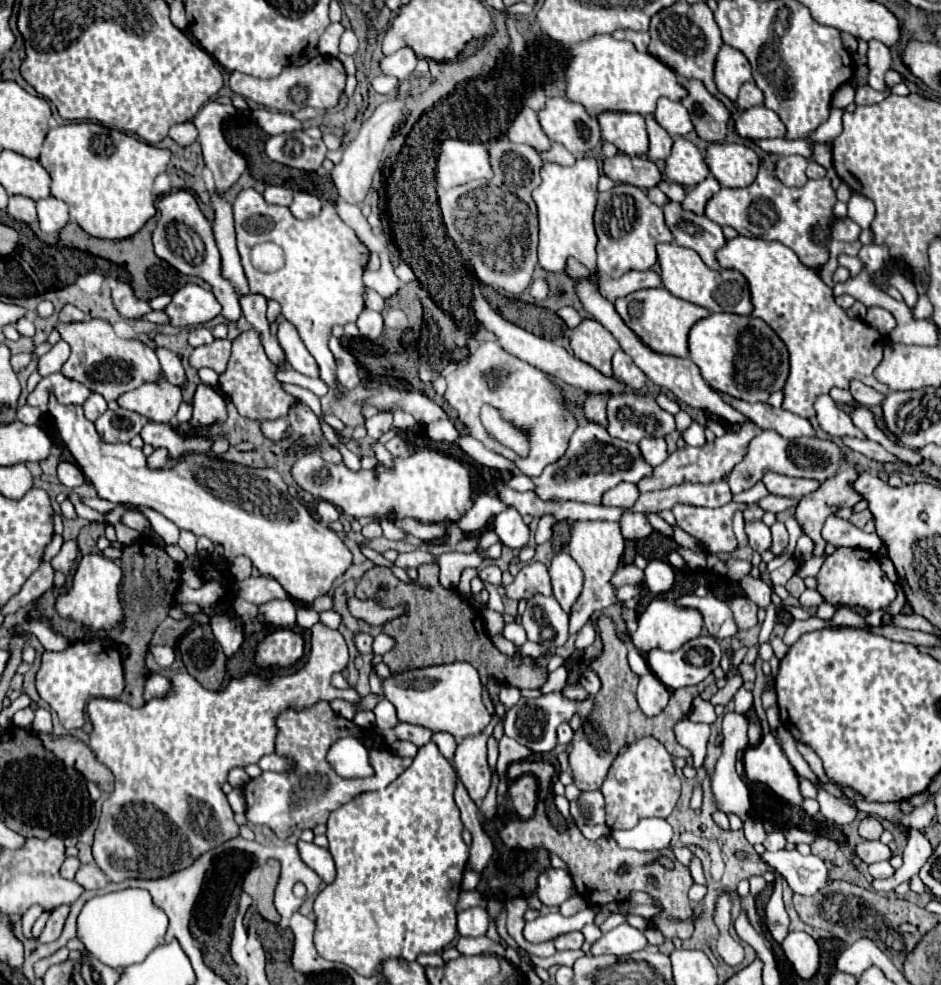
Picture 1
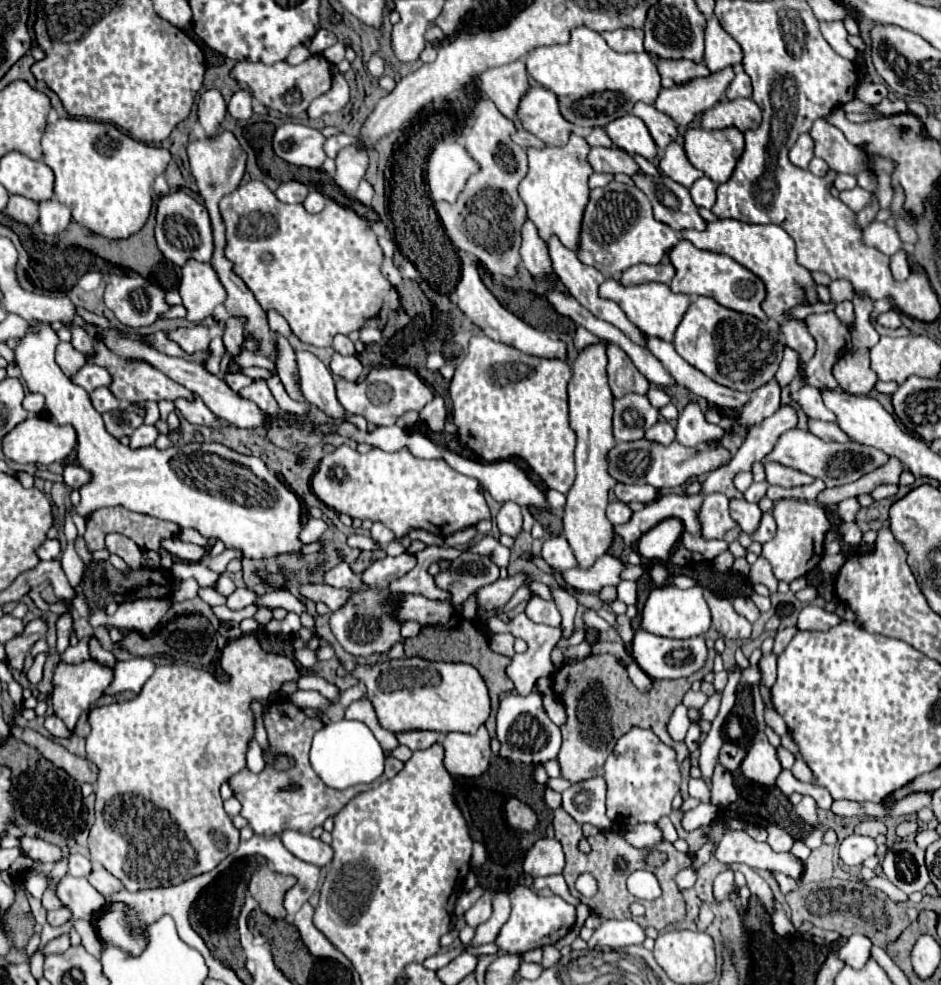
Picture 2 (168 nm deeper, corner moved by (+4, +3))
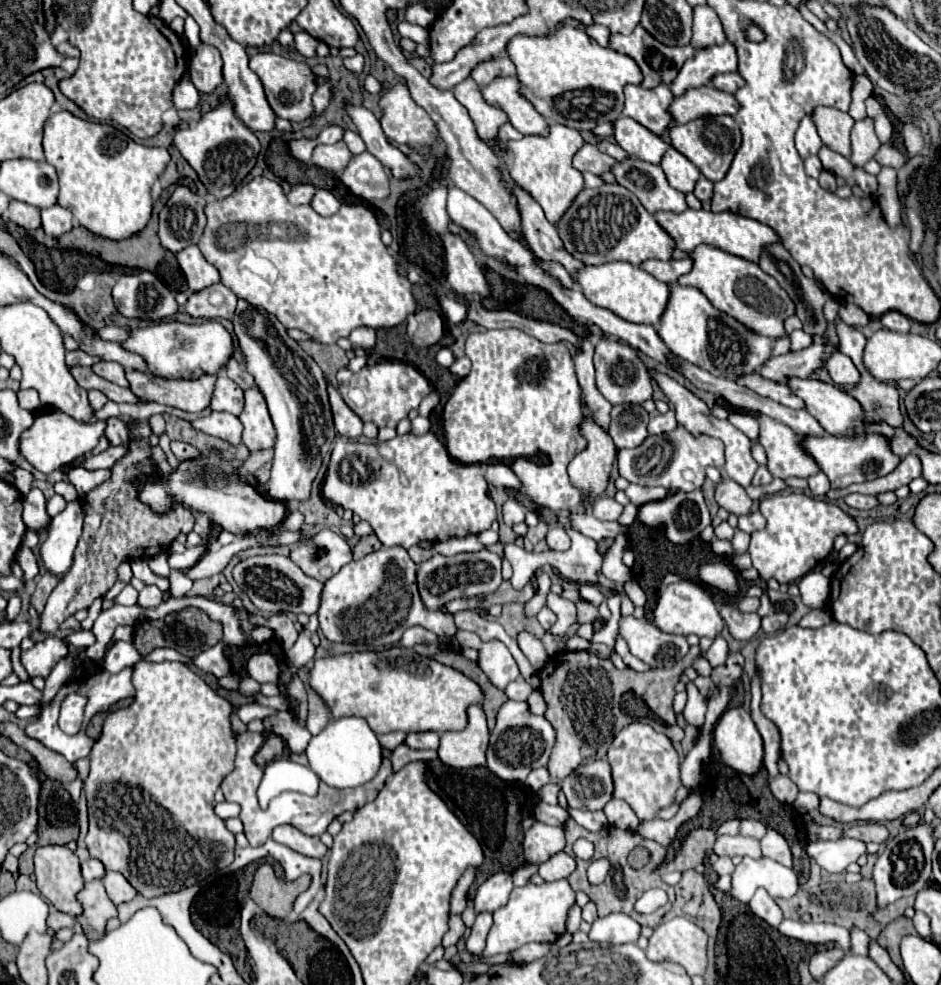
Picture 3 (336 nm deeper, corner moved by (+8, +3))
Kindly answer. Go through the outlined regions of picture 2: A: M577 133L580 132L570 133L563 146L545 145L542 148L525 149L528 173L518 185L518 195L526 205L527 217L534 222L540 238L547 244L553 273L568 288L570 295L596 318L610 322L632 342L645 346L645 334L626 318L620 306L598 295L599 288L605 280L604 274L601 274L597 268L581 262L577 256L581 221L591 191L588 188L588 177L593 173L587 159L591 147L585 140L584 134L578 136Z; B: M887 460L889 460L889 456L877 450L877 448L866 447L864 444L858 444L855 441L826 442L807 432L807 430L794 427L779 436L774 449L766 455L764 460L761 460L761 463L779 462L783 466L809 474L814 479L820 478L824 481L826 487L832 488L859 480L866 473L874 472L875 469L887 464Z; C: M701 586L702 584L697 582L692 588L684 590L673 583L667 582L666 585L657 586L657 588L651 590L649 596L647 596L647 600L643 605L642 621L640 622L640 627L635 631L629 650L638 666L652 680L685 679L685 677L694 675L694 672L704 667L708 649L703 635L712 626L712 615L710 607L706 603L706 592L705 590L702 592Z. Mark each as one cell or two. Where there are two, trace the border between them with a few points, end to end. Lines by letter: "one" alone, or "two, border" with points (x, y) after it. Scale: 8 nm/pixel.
A: two, border (545, 241), (554, 234), (567, 247), (576, 251)
B: one
C: two, border (639, 628), (642, 627), (647, 631), (668, 637), (702, 636)

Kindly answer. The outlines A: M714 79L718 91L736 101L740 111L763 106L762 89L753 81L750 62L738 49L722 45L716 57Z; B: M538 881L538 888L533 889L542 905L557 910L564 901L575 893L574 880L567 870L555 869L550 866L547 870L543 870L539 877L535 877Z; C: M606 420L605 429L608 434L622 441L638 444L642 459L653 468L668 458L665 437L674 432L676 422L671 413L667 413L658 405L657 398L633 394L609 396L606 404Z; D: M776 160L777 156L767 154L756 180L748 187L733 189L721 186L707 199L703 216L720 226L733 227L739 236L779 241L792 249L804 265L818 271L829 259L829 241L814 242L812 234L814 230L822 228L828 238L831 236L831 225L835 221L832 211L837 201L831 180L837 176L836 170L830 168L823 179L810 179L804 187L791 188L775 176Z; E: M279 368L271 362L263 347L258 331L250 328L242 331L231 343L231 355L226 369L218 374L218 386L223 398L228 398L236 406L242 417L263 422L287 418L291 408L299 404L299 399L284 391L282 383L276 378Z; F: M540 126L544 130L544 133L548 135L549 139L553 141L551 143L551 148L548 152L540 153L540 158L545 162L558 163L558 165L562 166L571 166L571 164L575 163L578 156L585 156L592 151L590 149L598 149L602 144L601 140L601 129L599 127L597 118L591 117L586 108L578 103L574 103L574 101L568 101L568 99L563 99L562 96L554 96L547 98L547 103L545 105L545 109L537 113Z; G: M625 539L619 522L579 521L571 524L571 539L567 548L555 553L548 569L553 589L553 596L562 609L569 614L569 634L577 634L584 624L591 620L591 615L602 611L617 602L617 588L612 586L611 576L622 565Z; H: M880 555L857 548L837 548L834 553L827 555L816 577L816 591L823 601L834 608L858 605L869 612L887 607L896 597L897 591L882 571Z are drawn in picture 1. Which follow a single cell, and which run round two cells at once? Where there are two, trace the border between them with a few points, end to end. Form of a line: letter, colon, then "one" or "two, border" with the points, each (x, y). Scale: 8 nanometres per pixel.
A: two, border (752, 81), (745, 82), (739, 88), (737, 100)
B: one
C: two, border (664, 438), (644, 437), (638, 443)
D: one
E: one
F: two, border (553, 142), (560, 142), (577, 157)
G: two, border (566, 549), (582, 574), (582, 588), (569, 614)
H: one

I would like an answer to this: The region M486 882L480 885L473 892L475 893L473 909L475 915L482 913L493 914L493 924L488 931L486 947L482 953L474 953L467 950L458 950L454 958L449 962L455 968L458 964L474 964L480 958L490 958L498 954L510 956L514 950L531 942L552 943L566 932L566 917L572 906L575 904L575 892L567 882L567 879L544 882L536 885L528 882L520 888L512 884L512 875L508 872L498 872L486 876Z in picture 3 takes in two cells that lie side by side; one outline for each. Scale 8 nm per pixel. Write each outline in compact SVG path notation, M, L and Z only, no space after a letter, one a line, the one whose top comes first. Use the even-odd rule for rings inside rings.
M498 872L486 876L486 882L480 882L480 885L473 892L475 893L473 909L475 915L482 913L493 914L507 903L512 889L512 875L508 872Z
M567 879L544 882L536 885L528 882L520 888L515 887L507 900L507 903L493 913L493 924L488 931L486 947L482 953L474 953L467 950L458 950L454 958L449 962L455 968L458 964L474 964L480 958L490 958L498 954L510 956L514 950L531 942L552 943L566 932L566 917L575 904L575 892L567 882Z

